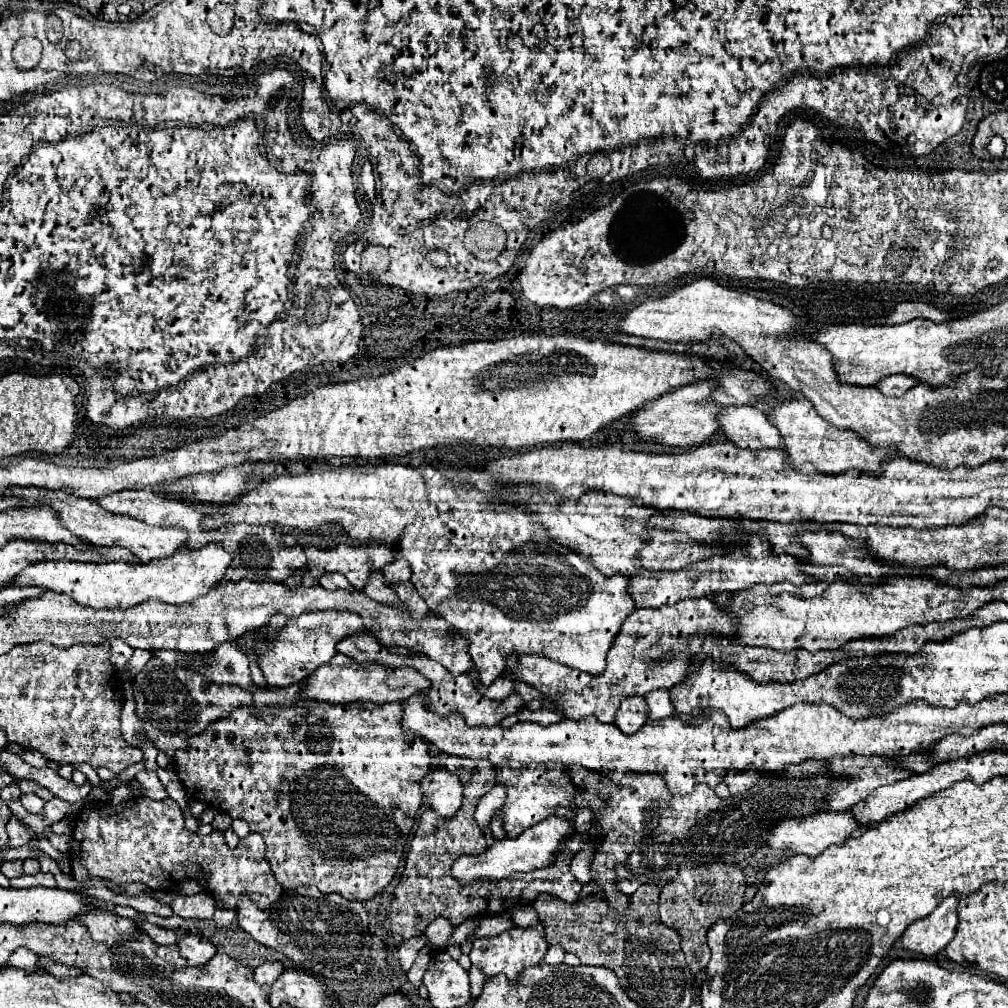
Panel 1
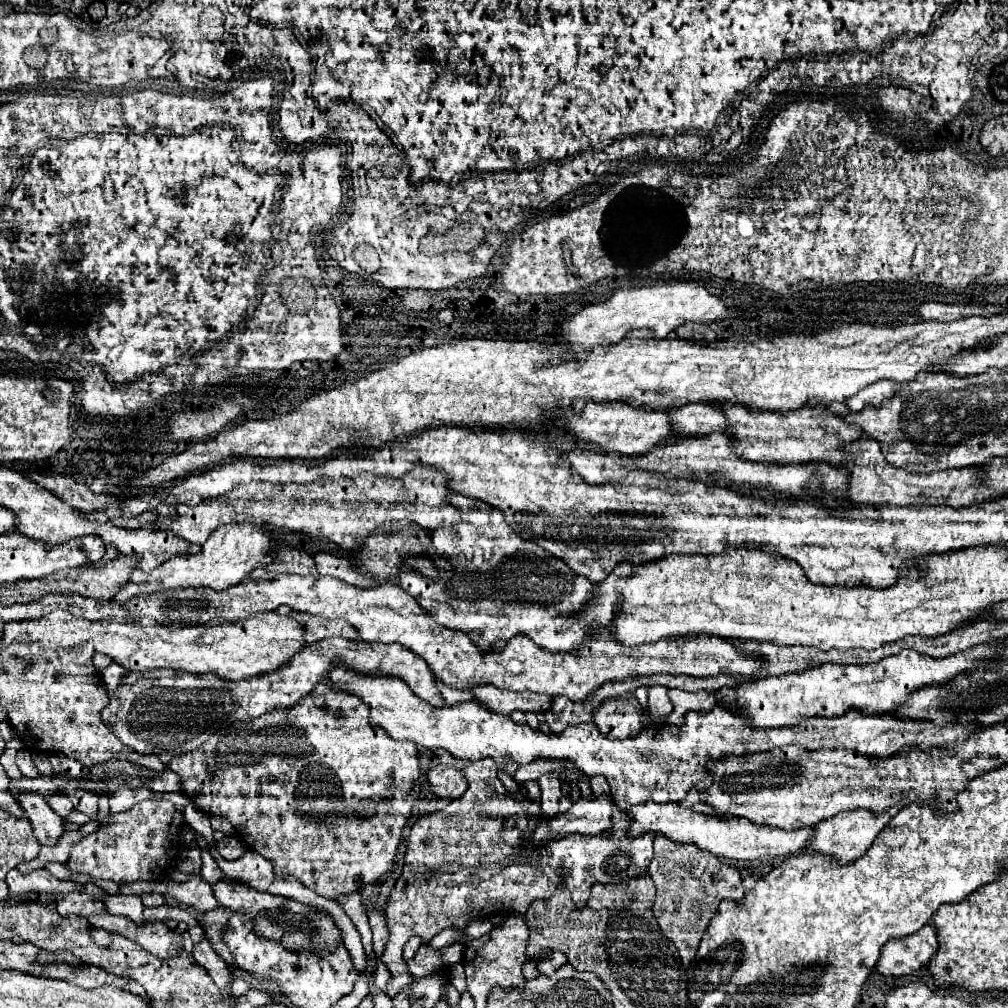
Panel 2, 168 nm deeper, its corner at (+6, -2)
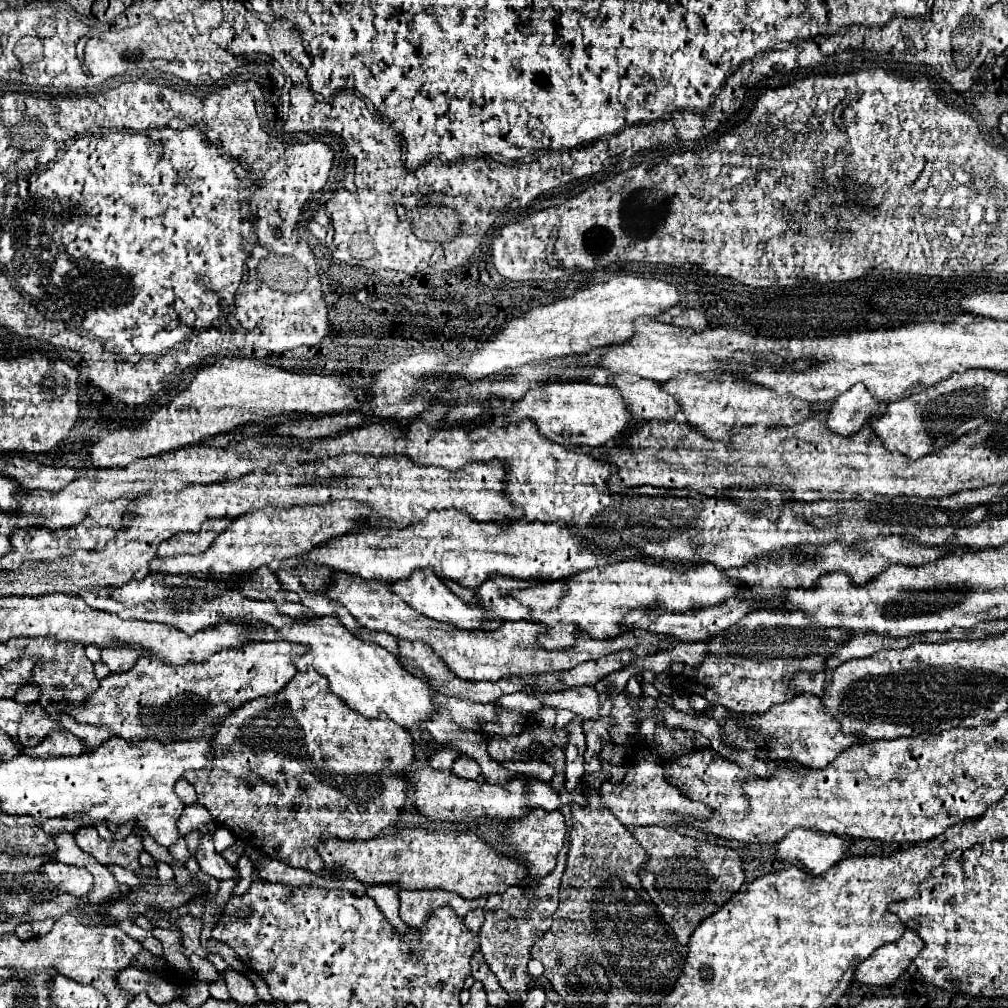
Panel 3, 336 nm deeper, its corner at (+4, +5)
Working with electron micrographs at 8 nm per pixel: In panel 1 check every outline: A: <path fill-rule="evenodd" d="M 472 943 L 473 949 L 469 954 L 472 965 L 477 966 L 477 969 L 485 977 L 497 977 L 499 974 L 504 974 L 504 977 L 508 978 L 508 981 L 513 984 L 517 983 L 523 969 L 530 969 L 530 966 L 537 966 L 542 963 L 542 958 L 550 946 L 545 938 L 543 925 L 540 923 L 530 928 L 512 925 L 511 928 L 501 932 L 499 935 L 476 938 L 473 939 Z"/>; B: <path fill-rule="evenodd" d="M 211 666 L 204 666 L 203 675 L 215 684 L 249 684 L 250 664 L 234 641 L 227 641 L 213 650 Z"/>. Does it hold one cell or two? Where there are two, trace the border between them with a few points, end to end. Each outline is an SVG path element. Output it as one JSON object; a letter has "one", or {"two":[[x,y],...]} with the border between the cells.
{"A":"one","B":"one"}

